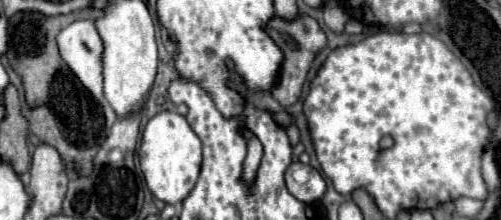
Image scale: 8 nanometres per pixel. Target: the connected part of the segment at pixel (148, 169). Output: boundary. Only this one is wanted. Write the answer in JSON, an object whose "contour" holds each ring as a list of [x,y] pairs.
{"contour":[[[177,112],[155,114],[143,130],[143,138],[137,154],[139,154],[141,172],[153,196],[165,204],[181,204],[181,200],[193,190],[201,168],[201,140],[193,132],[185,116]]]}

